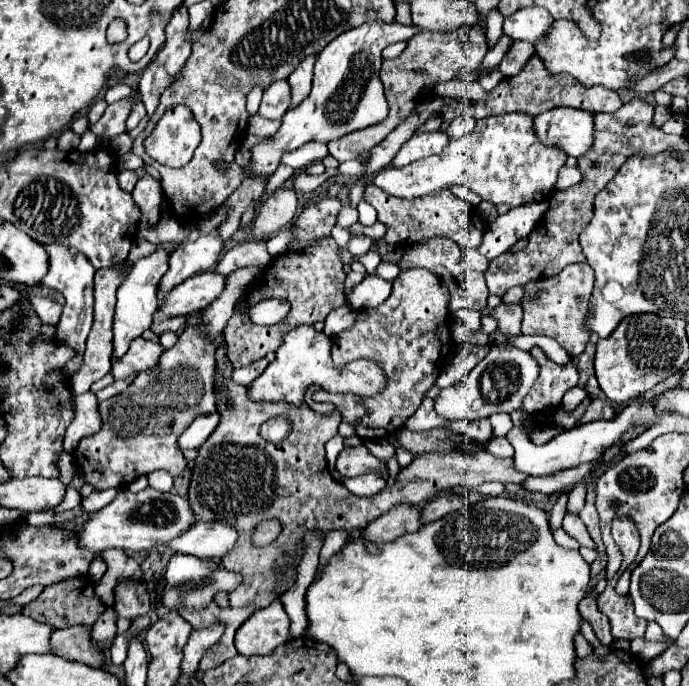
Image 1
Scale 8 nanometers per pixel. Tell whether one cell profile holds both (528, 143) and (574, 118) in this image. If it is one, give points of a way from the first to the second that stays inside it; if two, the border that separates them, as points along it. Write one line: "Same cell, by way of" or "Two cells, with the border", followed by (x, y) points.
Two cells, with the border (534, 118), (533, 131), (536, 133), (537, 139), (540, 139), (541, 143), (544, 143), (546, 146), (559, 148), (568, 156)

